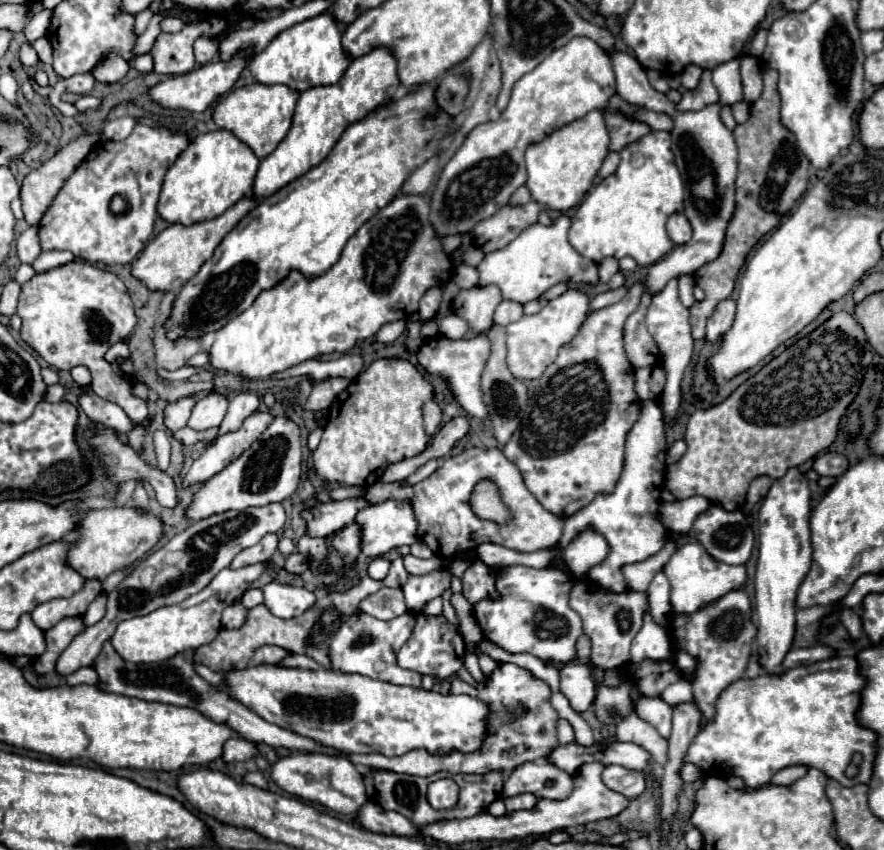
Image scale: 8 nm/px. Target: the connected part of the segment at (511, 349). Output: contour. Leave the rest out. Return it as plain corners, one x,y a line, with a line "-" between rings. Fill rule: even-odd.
568,289
564,295
548,301
546,307
542,307
536,315
524,315
520,321
510,323
506,327
506,365
510,373
524,381
524,379
538,379
542,377
544,369
554,363
554,357
558,355
558,349
572,341
572,337
582,327
582,321
590,313
590,301
582,291

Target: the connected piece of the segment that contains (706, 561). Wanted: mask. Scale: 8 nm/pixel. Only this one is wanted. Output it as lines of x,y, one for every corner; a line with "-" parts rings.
690,541
690,543
678,547
676,553
672,555
672,559
666,563
664,575
668,577
670,587
672,587
674,613
694,613
694,611
718,601
720,597
724,597
726,593
730,593
734,589
744,589
744,585
746,585
746,567
744,565
734,567
734,565
716,561
714,557
710,557
706,553
706,549
698,541

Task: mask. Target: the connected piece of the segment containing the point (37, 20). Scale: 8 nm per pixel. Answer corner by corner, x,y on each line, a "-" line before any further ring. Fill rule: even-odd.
42,9
40,13
36,13
36,15
28,21
28,25
26,25
26,39
28,39
30,43
34,43
36,39
40,39
40,37
46,35
46,31
48,31
48,27
50,27
50,17
52,17
52,13
50,13
48,9

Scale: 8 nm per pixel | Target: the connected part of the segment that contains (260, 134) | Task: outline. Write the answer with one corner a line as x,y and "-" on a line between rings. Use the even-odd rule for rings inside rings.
252,83
246,87
238,87
230,91
226,97
222,97
212,109
212,119
218,129
226,129
234,133
242,143
246,143
254,151
258,159
264,159
286,137
292,123
298,95
300,95
298,91
292,91
284,85
268,87
262,83

